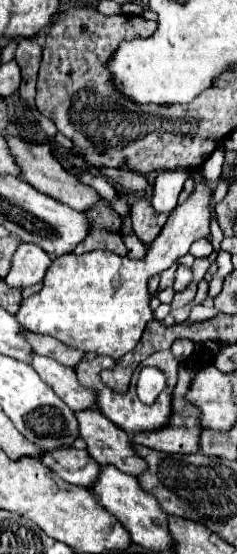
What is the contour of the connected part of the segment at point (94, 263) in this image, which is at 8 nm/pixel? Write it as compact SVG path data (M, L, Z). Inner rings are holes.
M200 171L192 177L196 181L194 193L186 203L178 205L170 213L160 235L150 243L142 259L136 261L120 257L112 251L92 251L82 255L68 253L64 257L56 257L46 271L42 291L22 301L16 315L18 323L34 333L50 335L72 349L80 349L82 353L120 359L132 351L138 345L148 321L154 317L148 305L148 279L176 265L196 239L210 235L208 223L212 189L204 183Z

